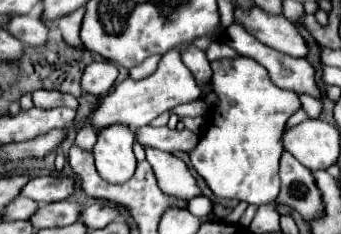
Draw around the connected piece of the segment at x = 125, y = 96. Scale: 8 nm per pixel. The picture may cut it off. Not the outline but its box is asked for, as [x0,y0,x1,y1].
[85,50,201,132]

